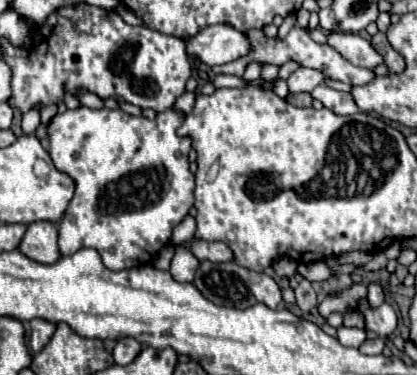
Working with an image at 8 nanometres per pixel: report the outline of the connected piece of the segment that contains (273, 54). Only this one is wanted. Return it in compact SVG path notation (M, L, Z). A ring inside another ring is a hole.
M250 28L244 32L246 38L250 38L250 54L242 56L242 58L236 58L234 62L228 62L228 64L222 64L222 66L214 66L212 72L214 74L234 74L234 76L242 76L246 66L250 62L258 62L260 66L264 64L274 64L274 66L282 66L286 64L288 60L294 60L298 62L300 66L306 66L306 68L314 68L314 70L322 70L326 78L330 80L340 80L340 82L348 82L352 86L358 86L358 84L368 84L372 82L374 78L374 72L372 70L366 70L366 68L360 68L360 66L354 66L350 64L342 54L338 54L334 48L330 48L328 44L318 44L314 42L302 28L292 28L284 38L266 38L266 34L262 34L262 28Z

